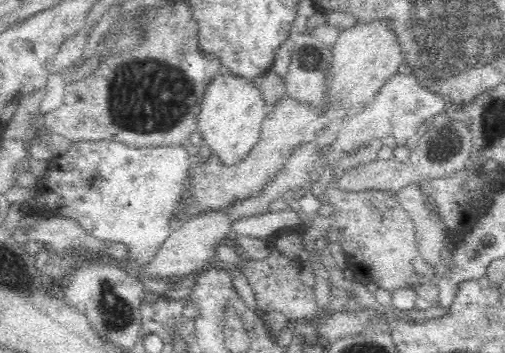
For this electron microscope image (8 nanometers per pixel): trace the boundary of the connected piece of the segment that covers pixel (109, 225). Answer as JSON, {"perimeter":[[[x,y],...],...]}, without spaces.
{"perimeter":[[[116,141],[73,142],[64,155],[48,161],[47,172],[35,186],[40,205],[31,206],[27,215],[32,223],[38,222],[38,217],[76,219],[86,233],[92,231],[94,238],[126,244],[132,266],[144,267],[174,233],[170,220],[184,193],[190,157],[187,145],[146,149]]]}

